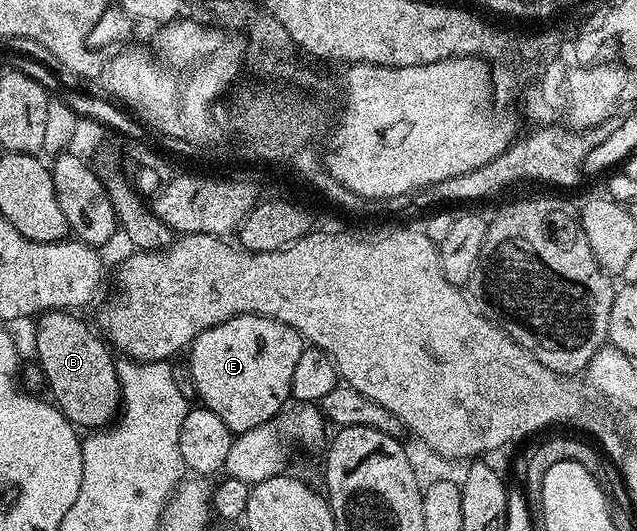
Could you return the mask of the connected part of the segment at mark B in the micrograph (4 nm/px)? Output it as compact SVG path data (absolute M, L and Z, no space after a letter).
M50 310L39 315L36 330L36 352L40 366L52 390L51 397L63 415L77 427L95 430L108 426L121 409L122 389L119 386L117 359L105 339L71 311Z

